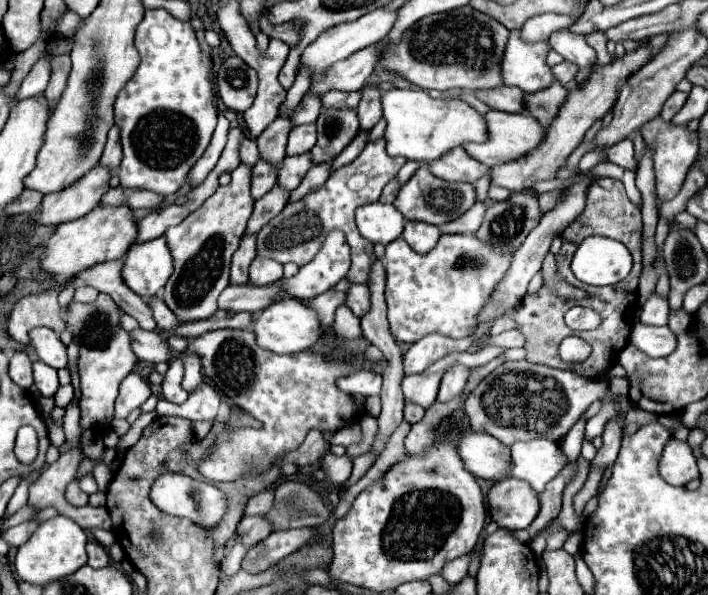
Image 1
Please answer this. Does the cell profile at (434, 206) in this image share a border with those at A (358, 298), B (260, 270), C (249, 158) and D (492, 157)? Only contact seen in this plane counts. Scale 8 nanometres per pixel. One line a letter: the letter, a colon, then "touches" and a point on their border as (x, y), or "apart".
A: apart
B: apart
C: apart
D: apart

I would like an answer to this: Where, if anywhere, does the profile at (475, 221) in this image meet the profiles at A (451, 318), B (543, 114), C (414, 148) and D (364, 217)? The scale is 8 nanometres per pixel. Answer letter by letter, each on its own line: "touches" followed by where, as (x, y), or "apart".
A: touches (458, 233)
B: apart
C: apart
D: apart

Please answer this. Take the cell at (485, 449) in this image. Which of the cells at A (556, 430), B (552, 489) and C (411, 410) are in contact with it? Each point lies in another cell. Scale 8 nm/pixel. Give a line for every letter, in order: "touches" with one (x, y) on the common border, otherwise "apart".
A: touches (489, 434)
B: apart
C: apart

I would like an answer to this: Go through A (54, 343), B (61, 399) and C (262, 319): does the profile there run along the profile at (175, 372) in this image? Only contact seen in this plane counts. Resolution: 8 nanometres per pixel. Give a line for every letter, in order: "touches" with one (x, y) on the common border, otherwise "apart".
A: apart
B: apart
C: apart

